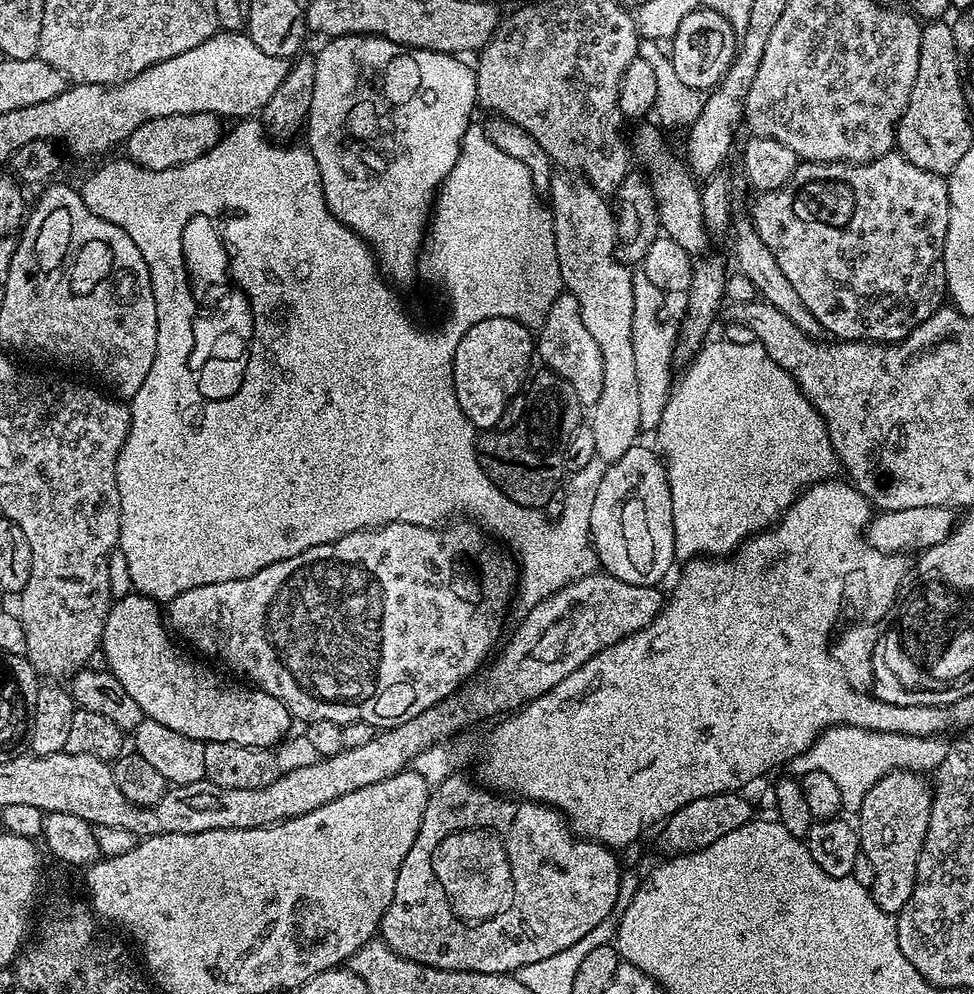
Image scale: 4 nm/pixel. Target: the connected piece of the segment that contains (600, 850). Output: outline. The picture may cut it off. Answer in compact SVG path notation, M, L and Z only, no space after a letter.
M450 775L431 789L426 810L422 814L422 822L418 826L418 838L414 838L414 846L410 846L410 854L402 858L402 866L398 870L398 882L394 882L394 898L390 898L390 906L386 906L386 914L380 923L379 939L388 943L390 950L394 950L402 958L419 964L451 972L485 972L486 974L495 972L512 974L522 966L530 966L530 962L542 962L542 958L559 954L561 950L566 950L566 946L579 946L582 938L589 934L590 930L603 920L609 919L617 911L622 873L622 866L616 861L617 853L596 840L585 840L577 836L555 808L538 804L535 800L509 798L507 795L497 794L481 786L475 779L467 780L460 775Z

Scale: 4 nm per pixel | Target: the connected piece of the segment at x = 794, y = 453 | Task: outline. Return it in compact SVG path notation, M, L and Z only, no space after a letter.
M717 338L713 344L705 343L692 356L689 368L685 370L681 380L675 383L669 393L666 410L663 411L662 422L659 423L654 436L658 442L657 451L661 459L666 461L668 470L668 485L672 499L672 513L674 514L674 538L676 539L676 560L687 562L693 557L723 558L736 551L749 536L773 527L779 521L782 513L792 505L797 496L809 488L811 484L818 484L821 480L835 477L838 472L836 452L830 442L830 434L824 425L824 419L814 410L814 406L804 397L804 391L796 385L796 378L787 372L770 354L763 344L755 342L748 345L738 345L723 338Z

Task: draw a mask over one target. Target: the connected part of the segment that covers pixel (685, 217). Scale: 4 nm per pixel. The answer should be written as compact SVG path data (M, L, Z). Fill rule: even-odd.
M644 122L639 125L634 140L634 152L644 156L644 164L648 167L647 179L652 185L652 197L660 210L660 227L682 250L690 254L700 254L710 242L709 232L703 224L701 187L693 180L687 167L672 160L668 153L668 144L664 141L665 133L655 123ZM696 183L696 185L694 184Z

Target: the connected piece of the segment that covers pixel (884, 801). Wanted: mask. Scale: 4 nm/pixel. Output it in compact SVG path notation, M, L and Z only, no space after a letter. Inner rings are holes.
M891 772L874 782L870 794L862 798L858 813L860 851L870 858L870 866L874 866L870 891L874 902L884 912L900 913L902 906L910 902L910 894L914 894L916 867L932 813L933 785L924 779L919 772Z

